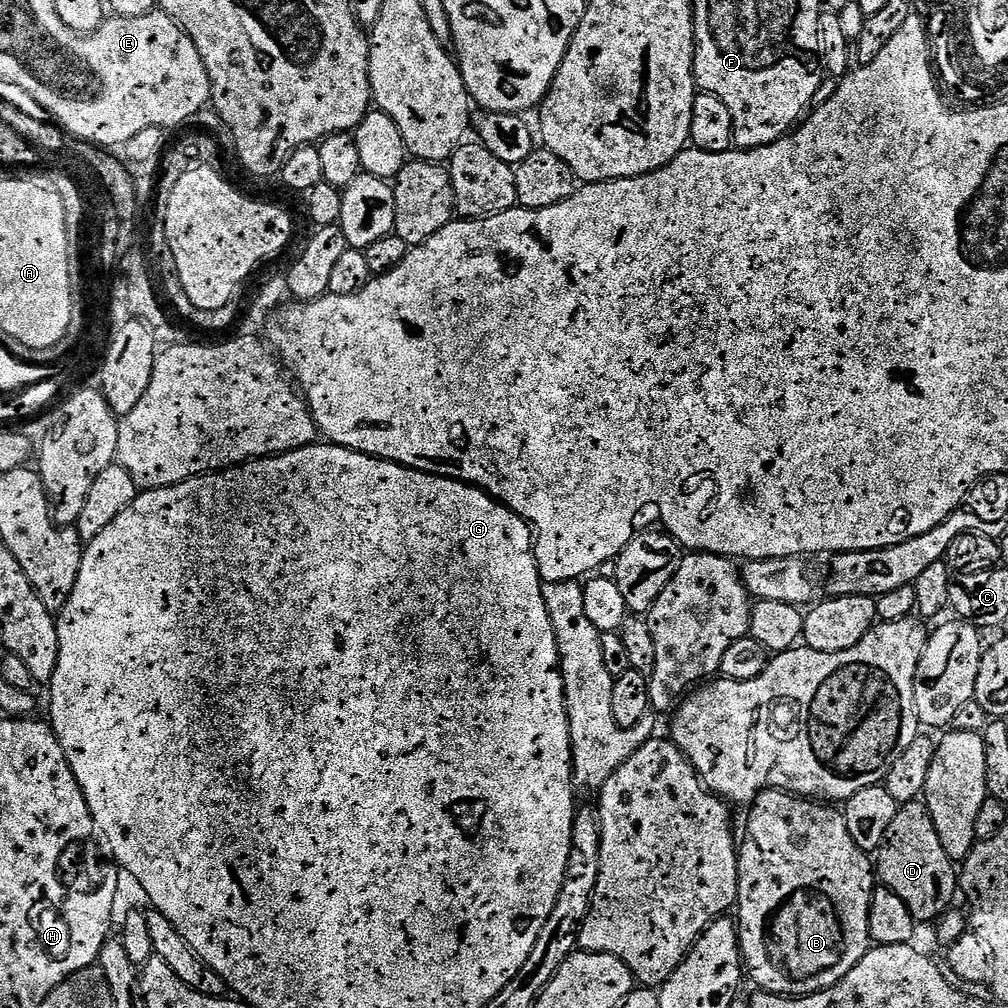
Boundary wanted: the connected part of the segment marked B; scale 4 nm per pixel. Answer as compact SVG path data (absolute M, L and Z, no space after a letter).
M769 790L760 793L760 797L750 806L752 814L748 818L748 841L743 841L740 857L740 894L738 897L738 909L742 922L742 949L743 963L750 973L750 980L757 989L773 992L785 998L791 996L812 996L823 994L827 988L833 988L862 958L867 954L869 948L873 947L874 941L870 934L870 914L872 906L872 896L877 887L878 880L874 875L874 864L870 861L869 853L864 852L854 842L850 836L850 830L844 821L843 811L834 809L824 802L817 802L812 798L794 796L790 792L779 790Z

